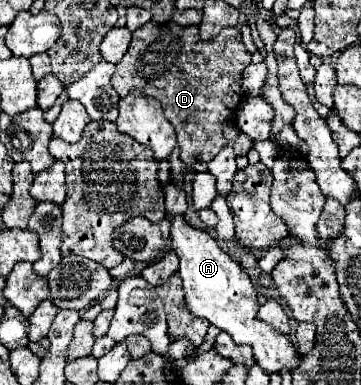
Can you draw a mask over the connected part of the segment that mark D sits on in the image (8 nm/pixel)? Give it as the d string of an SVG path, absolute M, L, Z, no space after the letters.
M150 20L132 34L128 52L116 64L112 86L120 98L138 90L140 94L158 100L176 130L180 158L192 166L196 162L210 162L226 144L232 144L236 154L248 154L252 148L248 136L240 134L238 140L228 142L220 130L222 122L234 120L236 108L246 96L242 90L242 72L248 64L250 54L242 44L236 26L226 28L214 40L204 42L198 36L198 26L182 28L176 22L156 24Z

